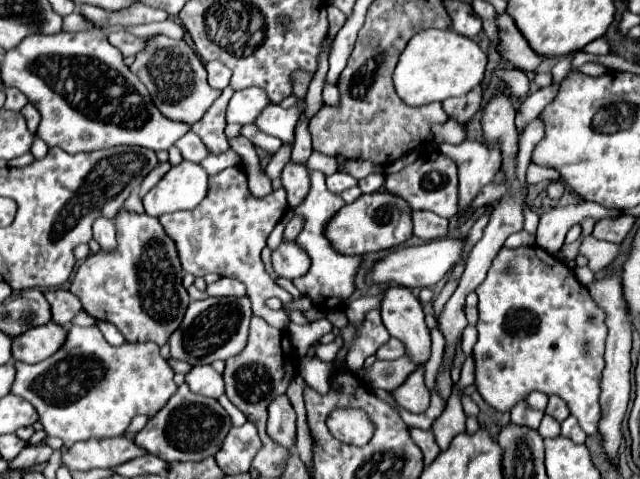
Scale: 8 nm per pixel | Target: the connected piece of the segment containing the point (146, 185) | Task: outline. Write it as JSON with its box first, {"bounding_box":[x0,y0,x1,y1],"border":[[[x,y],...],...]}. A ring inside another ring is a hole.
{"bounding_box":[139,163,171,199],"border":[[[159,163],[159,165],[145,177],[145,181],[141,183],[141,191],[139,191],[139,197],[141,197],[141,199],[143,199],[143,195],[145,195],[151,187],[155,187],[155,185],[161,181],[161,177],[169,171],[169,167],[171,167],[169,163]]]}

